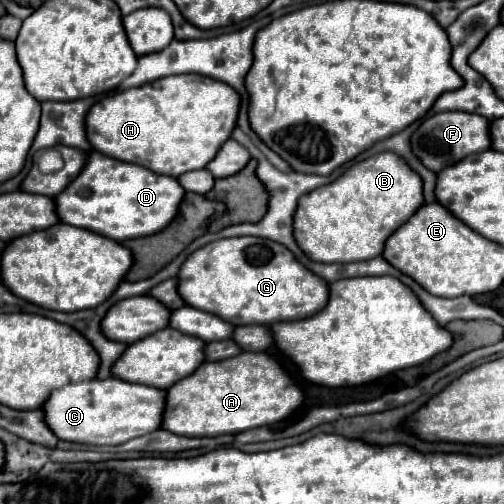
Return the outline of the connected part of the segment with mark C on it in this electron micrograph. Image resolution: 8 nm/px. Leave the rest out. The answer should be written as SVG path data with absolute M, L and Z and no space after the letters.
M106 378L76 382L52 390L52 394L42 406L42 412L44 422L60 440L90 446L116 446L158 430L162 422L164 402L164 390L142 384L130 384L118 378Z

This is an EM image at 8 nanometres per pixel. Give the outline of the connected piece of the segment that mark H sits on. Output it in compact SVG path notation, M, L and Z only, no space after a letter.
M178 74L98 100L86 114L86 136L92 148L104 156L178 178L212 160L236 126L238 108L240 96L224 82Z

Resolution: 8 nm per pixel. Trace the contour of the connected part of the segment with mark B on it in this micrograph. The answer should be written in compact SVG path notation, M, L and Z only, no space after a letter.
M382 152L350 166L338 180L298 198L294 240L314 262L348 264L382 254L386 238L422 206L420 178L394 152Z

